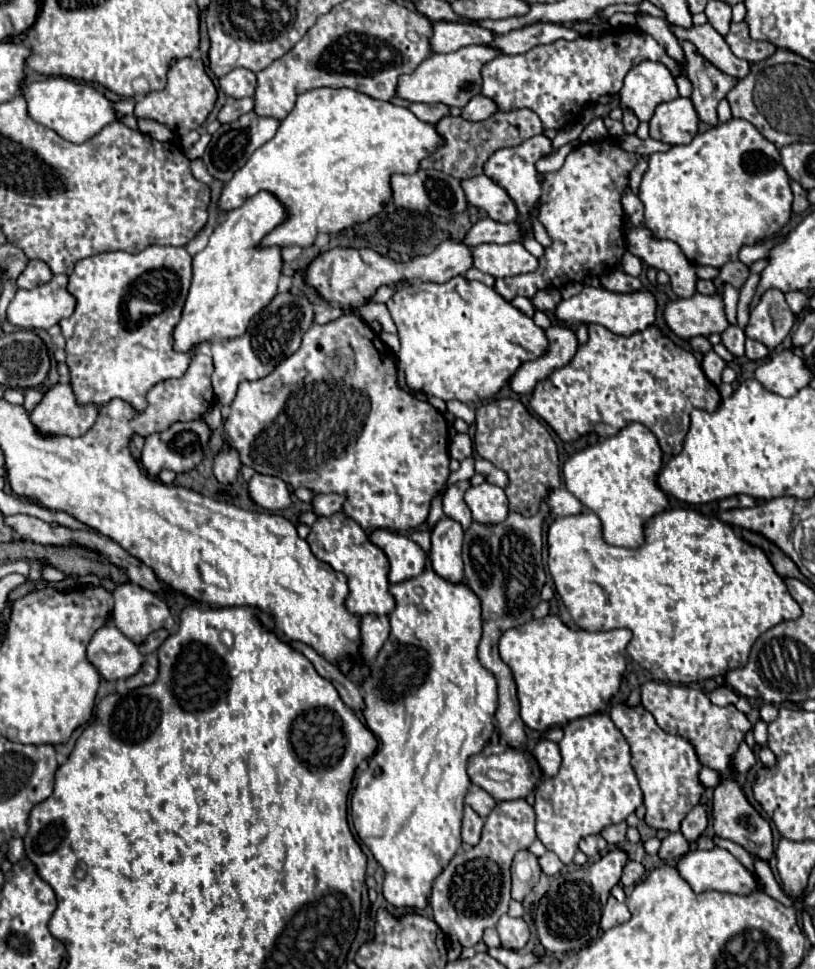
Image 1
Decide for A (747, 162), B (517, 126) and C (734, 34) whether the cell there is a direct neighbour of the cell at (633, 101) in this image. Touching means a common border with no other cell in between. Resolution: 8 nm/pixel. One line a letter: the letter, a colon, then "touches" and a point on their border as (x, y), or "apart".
A: apart
B: apart
C: apart

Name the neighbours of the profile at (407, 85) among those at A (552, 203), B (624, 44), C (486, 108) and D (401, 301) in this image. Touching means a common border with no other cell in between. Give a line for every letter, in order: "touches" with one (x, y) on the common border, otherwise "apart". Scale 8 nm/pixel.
A: apart
B: touches (481, 69)
C: touches (470, 99)
D: apart

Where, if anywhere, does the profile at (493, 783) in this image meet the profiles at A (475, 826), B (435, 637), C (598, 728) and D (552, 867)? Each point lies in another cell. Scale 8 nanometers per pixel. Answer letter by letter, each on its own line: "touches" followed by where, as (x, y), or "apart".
A: apart
B: touches (468, 760)
C: touches (535, 786)
D: apart

